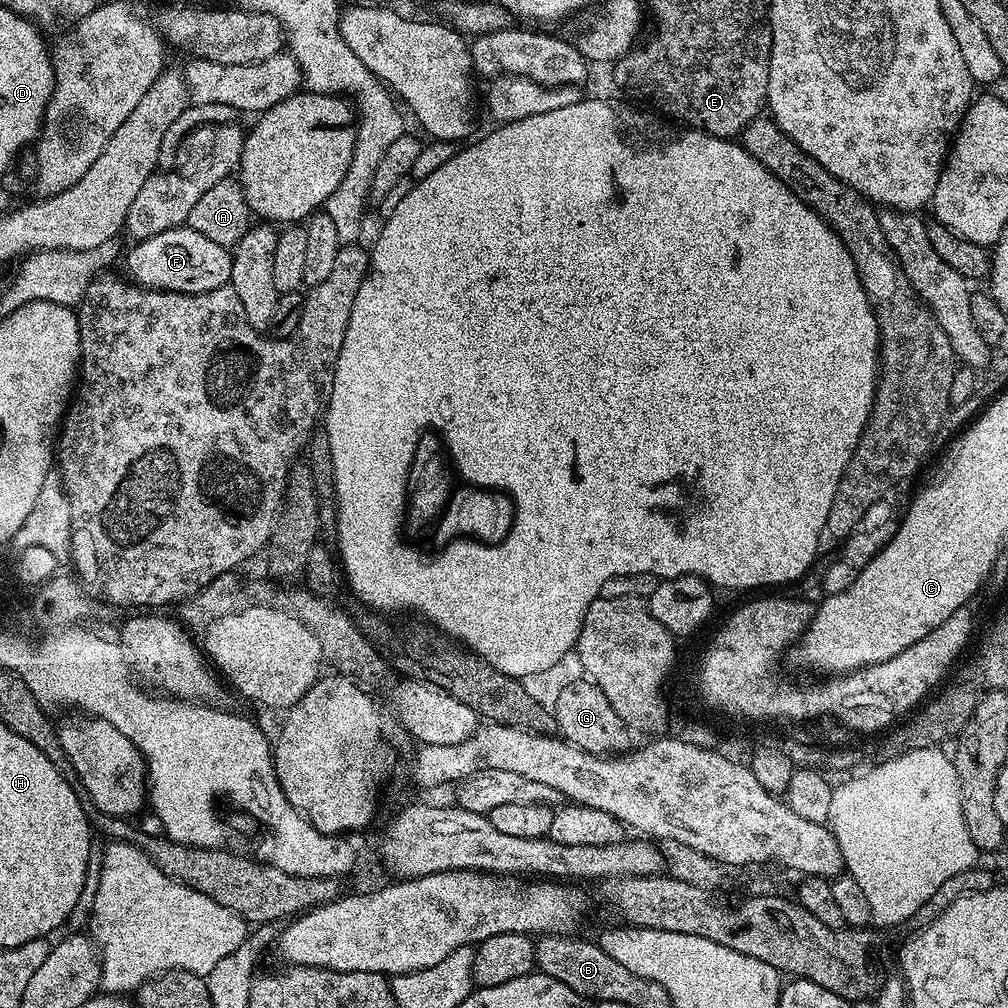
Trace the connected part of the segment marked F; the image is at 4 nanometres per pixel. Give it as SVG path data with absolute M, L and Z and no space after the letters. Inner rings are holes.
M172 228L153 238L137 241L132 247L125 255L124 263L128 268L127 275L141 287L154 288L156 291L204 293L231 283L232 252L220 243L211 242L193 228Z

